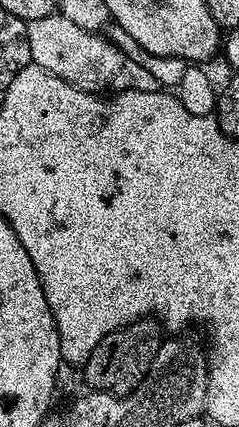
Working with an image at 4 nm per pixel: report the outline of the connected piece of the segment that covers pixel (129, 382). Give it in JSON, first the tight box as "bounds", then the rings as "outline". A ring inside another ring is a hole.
{"bounds":[82,317,162,395],"outline":[[[141,317],[116,328],[114,333],[106,333],[106,337],[94,345],[90,357],[82,365],[87,386],[93,391],[105,391],[111,395],[131,395],[148,376],[148,370],[156,359],[162,342],[160,331],[161,324],[155,318]]]}

